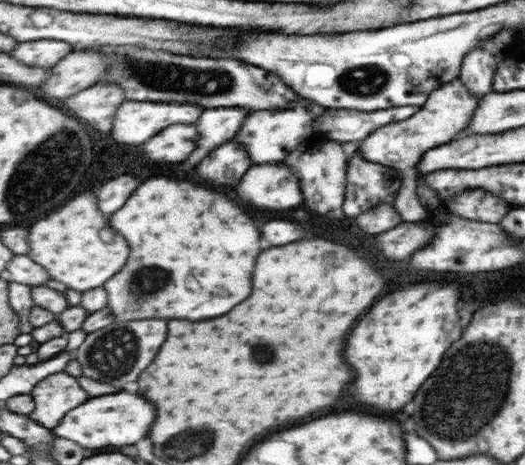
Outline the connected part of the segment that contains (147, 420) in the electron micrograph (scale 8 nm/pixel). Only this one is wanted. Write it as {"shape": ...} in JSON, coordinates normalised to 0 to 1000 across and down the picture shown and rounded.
{"shape":[[[225,845],[225,849],[198,849],[179,854],[164,862],[156,875],[145,875],[126,892],[126,901],[105,918],[101,929],[110,940],[126,940],[145,948],[164,966],[194,966],[194,961],[232,961],[263,953],[270,940],[278,940],[297,905],[297,871],[278,862],[274,854],[259,845]]]}

